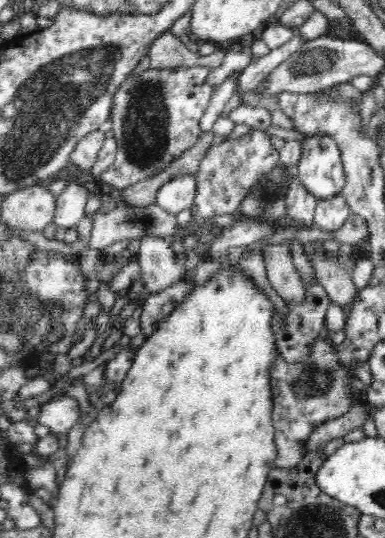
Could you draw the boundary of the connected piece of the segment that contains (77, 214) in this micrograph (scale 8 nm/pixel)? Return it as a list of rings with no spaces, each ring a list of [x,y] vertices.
[[[77,181],[67,182],[65,189],[59,193],[52,224],[56,227],[71,229],[85,218],[87,188]]]

